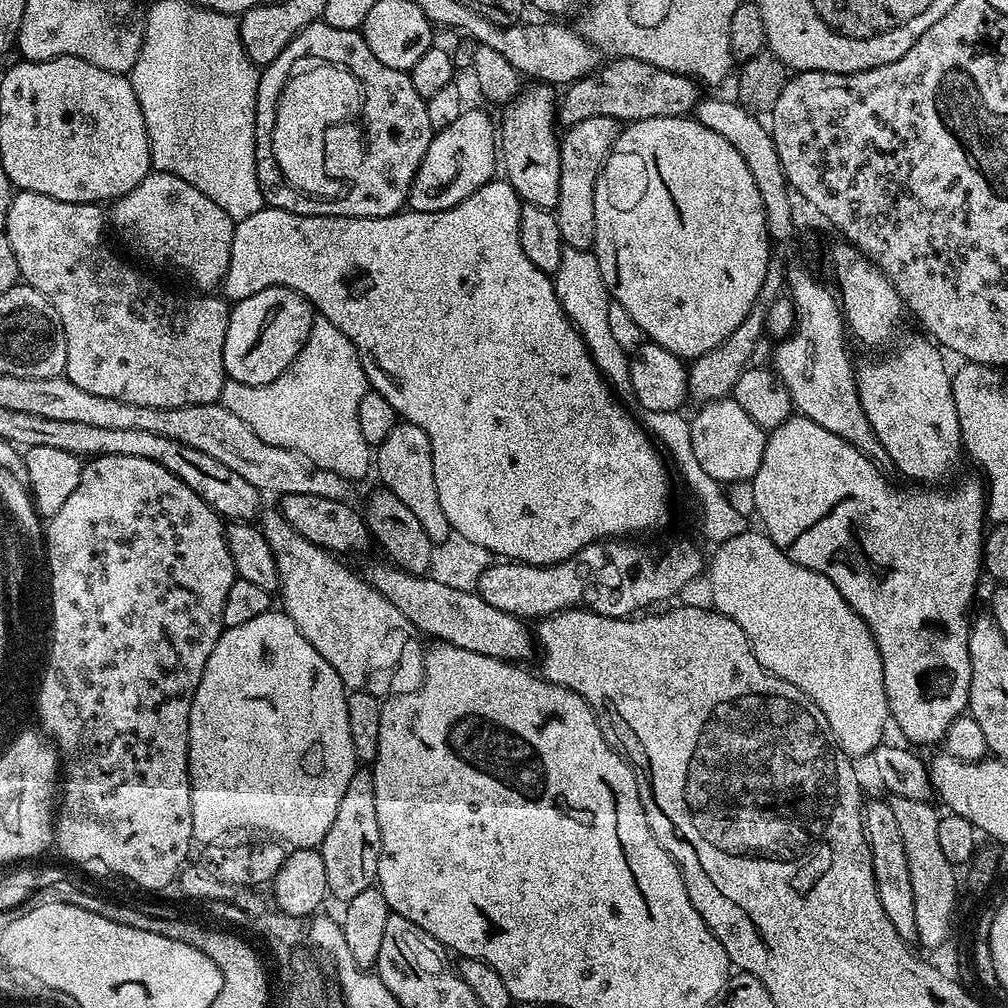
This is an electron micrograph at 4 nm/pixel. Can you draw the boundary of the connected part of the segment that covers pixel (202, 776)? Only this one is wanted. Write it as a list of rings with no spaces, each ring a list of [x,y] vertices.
[[[270,610],[266,614],[258,614],[250,622],[243,626],[225,628],[220,633],[218,642],[214,642],[214,650],[210,650],[210,658],[206,658],[206,670],[202,670],[202,682],[198,682],[198,690],[194,694],[194,702],[190,706],[190,726],[188,727],[188,777],[192,793],[190,794],[190,814],[192,815],[192,838],[201,845],[215,843],[214,824],[212,824],[212,810],[214,798],[224,798],[226,784],[268,784],[268,780],[276,780],[276,837],[277,841],[285,845],[297,848],[319,849],[320,843],[326,838],[326,830],[330,830],[330,822],[334,822],[334,814],[338,814],[338,805],[346,795],[346,785],[350,778],[358,771],[358,761],[354,754],[354,742],[350,739],[350,718],[346,718],[346,706],[348,705],[348,692],[345,689],[342,678],[302,638],[298,626],[282,610]]]

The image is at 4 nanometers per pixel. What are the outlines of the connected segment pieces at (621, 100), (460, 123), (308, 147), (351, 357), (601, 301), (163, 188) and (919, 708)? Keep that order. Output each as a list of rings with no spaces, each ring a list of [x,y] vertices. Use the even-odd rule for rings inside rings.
[[[617,57],[595,72],[565,87],[557,103],[556,119],[561,127],[590,117],[612,117],[632,123],[654,117],[674,117],[691,113],[701,99],[699,83],[679,72],[662,70],[640,59]]]
[[[469,107],[450,126],[439,129],[433,135],[430,146],[422,158],[416,171],[414,182],[408,191],[407,207],[414,212],[441,212],[447,208],[458,206],[462,198],[470,198],[474,190],[478,190],[486,181],[493,179],[498,172],[498,128],[484,112]]]
[[[304,52],[296,56],[286,70],[286,84],[280,84],[278,92],[258,96],[256,100],[256,128],[266,128],[270,160],[276,166],[280,180],[294,182],[294,194],[302,192],[302,198],[310,200],[316,192],[332,192],[332,204],[336,204],[336,188],[328,186],[320,172],[320,134],[322,128],[350,114],[356,108],[356,80],[360,76],[344,62],[328,60]]]
[[[317,315],[310,326],[306,346],[294,362],[274,382],[246,386],[225,379],[219,403],[230,414],[238,414],[262,442],[302,454],[320,468],[355,482],[374,464],[374,456],[358,426],[358,402],[369,392],[368,379],[362,370],[354,342],[326,317]]]
[[[566,246],[562,250],[562,262],[558,262],[558,270],[552,276],[552,285],[566,318],[578,330],[590,358],[608,381],[608,387],[617,397],[624,398],[624,395],[627,397],[632,390],[628,365],[630,356],[627,351],[624,353],[619,338],[612,333],[614,304],[609,297],[606,282],[602,282],[602,270],[598,267],[595,251]]]
[[[153,170],[130,194],[116,199],[111,208],[111,227],[113,224],[150,263],[181,272],[190,283],[200,287],[197,289],[221,287],[230,266],[236,224],[202,190],[174,174]]]
[[[792,414],[781,424],[767,433],[764,441],[764,453],[758,470],[752,476],[752,504],[760,515],[763,531],[798,566],[813,568],[818,574],[830,578],[834,586],[838,586],[838,594],[846,598],[846,602],[857,614],[868,623],[870,634],[880,651],[882,658],[882,674],[886,686],[888,710],[894,724],[900,727],[907,743],[939,745],[944,739],[946,730],[952,722],[965,715],[970,694],[970,646],[968,645],[968,630],[970,615],[968,607],[976,596],[976,583],[982,577],[982,549],[986,531],[986,488],[979,479],[960,480],[953,488],[948,486],[908,486],[912,488],[895,488],[873,460],[868,460],[850,442],[830,434],[830,430],[822,430],[818,422],[810,422],[810,418]]]

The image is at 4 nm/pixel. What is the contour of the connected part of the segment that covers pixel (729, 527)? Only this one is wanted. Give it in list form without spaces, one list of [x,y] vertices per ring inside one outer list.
[[[644,412],[642,423],[653,441],[666,453],[667,459],[680,471],[684,484],[698,512],[698,526],[705,538],[712,544],[729,541],[749,529],[745,516],[726,498],[725,489],[698,466],[698,458],[694,458],[694,446],[690,446],[690,420],[684,414],[667,412]]]

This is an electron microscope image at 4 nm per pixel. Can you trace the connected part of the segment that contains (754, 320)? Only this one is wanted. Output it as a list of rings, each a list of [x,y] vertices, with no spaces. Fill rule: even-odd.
[[[776,248],[769,253],[766,275],[762,280],[762,287],[758,290],[754,306],[750,308],[750,313],[742,320],[741,325],[734,330],[733,334],[724,343],[720,343],[714,350],[705,355],[697,357],[691,363],[688,371],[688,391],[691,399],[696,402],[707,402],[710,400],[723,399],[731,393],[731,390],[747,366],[751,363],[751,358],[756,349],[757,342],[762,339],[765,333],[765,320],[767,310],[781,295],[785,287],[785,270],[788,258],[782,254],[782,250]]]

